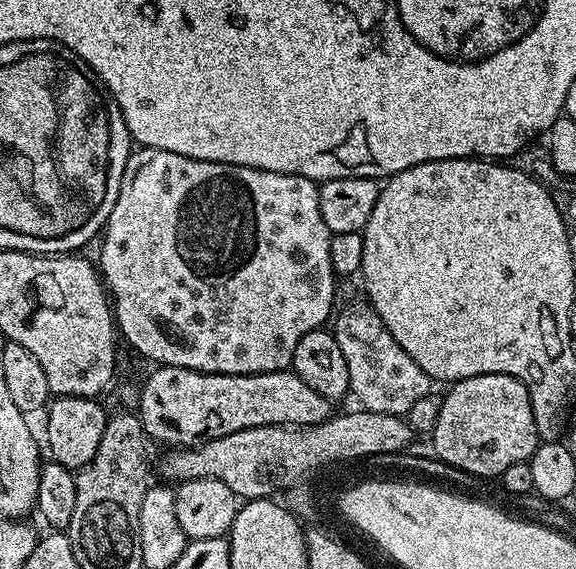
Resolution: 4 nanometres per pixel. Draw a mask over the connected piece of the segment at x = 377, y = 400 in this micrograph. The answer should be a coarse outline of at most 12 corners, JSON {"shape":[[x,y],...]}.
{"shape":[[369,302],[332,333],[361,409],[404,416],[432,379]]}

